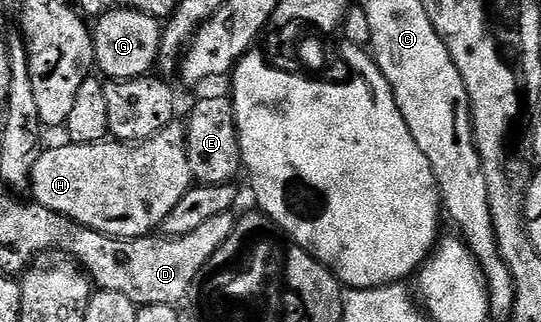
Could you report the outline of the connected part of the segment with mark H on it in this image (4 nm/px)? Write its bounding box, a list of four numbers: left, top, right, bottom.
[29,121,195,238]

